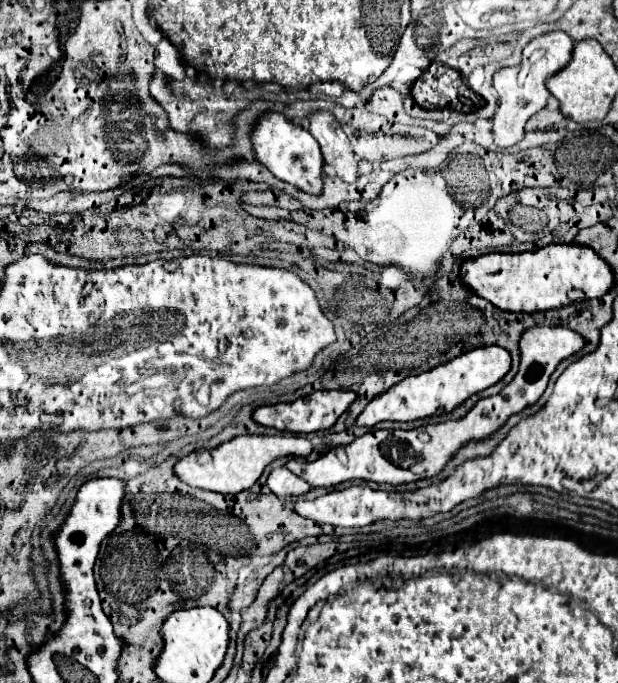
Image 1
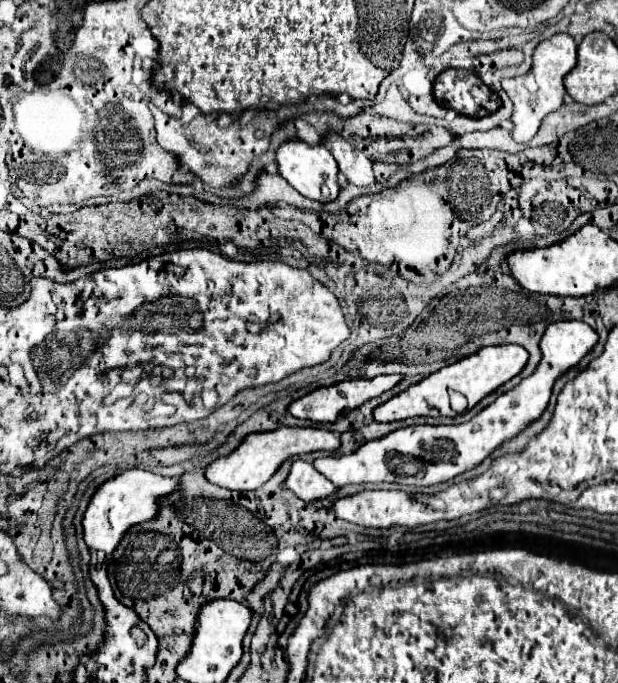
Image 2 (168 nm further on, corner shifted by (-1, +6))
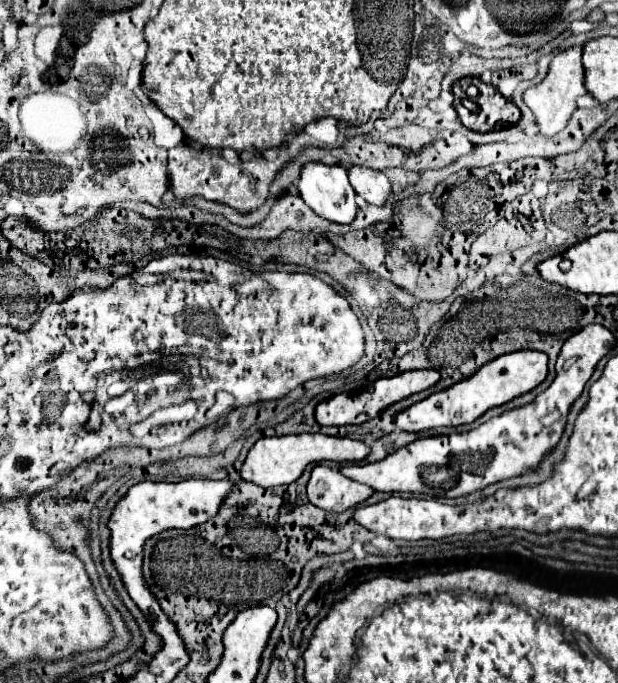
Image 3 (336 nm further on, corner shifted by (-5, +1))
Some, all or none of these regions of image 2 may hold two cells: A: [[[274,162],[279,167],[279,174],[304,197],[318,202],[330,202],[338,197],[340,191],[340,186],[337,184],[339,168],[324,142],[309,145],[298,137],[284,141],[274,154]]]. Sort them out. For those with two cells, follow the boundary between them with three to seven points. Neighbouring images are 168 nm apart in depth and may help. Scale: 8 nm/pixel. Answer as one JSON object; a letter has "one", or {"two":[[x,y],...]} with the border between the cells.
{"A":"one"}

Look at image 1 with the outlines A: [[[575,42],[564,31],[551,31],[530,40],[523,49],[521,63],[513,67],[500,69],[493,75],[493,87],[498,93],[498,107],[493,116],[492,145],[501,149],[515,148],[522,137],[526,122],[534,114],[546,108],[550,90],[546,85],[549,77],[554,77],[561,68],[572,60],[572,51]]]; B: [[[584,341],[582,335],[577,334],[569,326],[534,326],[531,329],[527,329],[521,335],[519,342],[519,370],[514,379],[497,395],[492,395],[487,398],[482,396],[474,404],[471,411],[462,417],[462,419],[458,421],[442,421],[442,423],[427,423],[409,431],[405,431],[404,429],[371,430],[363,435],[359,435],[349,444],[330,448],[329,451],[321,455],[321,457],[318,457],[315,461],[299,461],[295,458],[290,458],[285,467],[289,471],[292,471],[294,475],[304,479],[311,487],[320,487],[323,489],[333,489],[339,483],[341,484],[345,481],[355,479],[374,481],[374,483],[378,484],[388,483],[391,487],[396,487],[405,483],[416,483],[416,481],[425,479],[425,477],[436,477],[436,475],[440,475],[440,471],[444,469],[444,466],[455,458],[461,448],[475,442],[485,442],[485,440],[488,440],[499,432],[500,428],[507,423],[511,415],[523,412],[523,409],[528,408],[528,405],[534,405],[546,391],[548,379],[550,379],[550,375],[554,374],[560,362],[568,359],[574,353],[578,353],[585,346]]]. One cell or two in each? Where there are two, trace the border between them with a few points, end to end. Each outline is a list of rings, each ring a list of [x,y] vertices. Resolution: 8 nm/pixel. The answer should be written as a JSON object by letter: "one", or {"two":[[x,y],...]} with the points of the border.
{"A":"one","B":"one"}

